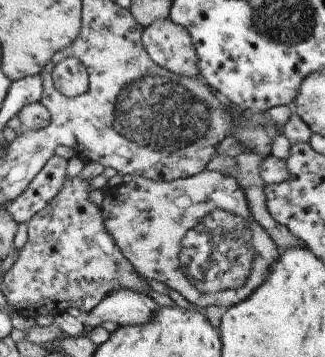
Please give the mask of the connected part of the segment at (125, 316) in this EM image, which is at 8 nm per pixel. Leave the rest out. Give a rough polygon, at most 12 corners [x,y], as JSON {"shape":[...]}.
{"shape":[[112,290],[82,316],[86,336],[102,322],[148,324],[158,304],[140,292]]}

